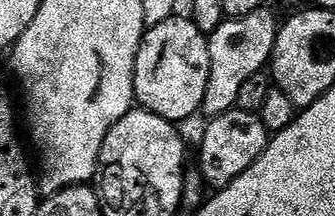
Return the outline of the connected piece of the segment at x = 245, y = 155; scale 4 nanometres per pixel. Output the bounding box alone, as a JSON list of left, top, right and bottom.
[197,109,269,189]

